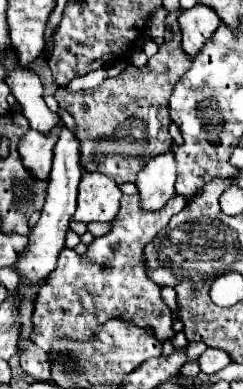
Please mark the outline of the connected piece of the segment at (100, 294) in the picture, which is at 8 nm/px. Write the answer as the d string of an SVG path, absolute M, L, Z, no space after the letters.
M139 195L121 197L121 209L111 223L111 231L93 239L83 255L77 255L73 249L61 251L57 271L53 271L49 281L39 289L32 314L33 333L30 340L44 351L48 352L51 348L53 330L57 337L89 341L99 327L101 317L109 319L117 315L115 307L133 307L133 317L143 317L138 323L152 328L161 343L175 337L171 327L171 311L161 299L161 289L145 273L143 247L153 241L153 237L169 223L169 219L177 215L187 203L185 197L175 195L163 209L143 211L137 197Z

